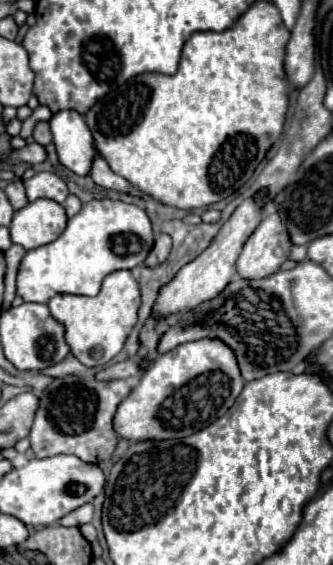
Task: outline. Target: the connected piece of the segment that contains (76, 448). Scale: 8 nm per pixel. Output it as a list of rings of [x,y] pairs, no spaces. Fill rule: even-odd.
[[[75,374],[55,378],[45,390],[35,392],[39,398],[39,408],[35,412],[35,422],[29,434],[31,450],[37,458],[73,454],[87,464],[109,460],[119,442],[111,430],[111,420],[119,402],[129,394],[129,390],[131,388],[125,380],[103,382]]]

